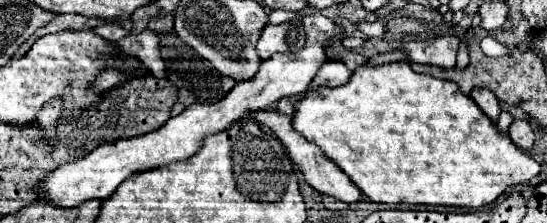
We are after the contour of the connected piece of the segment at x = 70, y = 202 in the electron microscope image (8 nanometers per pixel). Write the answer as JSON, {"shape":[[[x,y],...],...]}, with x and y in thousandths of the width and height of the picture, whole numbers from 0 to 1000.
{"shape":[[[554,72],[550,90],[554,90],[558,143],[561,143],[561,179],[547,233],[499,242],[495,260],[481,269],[473,296],[473,323],[463,350],[433,368],[419,404],[419,422],[400,457],[349,466],[327,520],[309,529],[283,592],[272,592],[272,601],[261,601],[250,619],[236,619],[236,628],[185,646],[181,664],[174,664],[163,700],[148,709],[144,726],[122,726],[122,735],[108,744],[90,789],[82,789],[82,807],[75,816],[75,843],[79,843],[75,897],[101,915],[101,924],[144,924],[148,906],[166,897],[166,888],[192,897],[232,798],[269,771],[269,762],[305,744],[309,726],[342,717],[364,682],[364,664],[371,655],[371,628],[378,610],[415,583],[426,547],[448,538],[459,502],[495,484],[517,430],[539,430],[539,422],[558,413],[565,395],[565,377],[572,368],[576,332],[583,323],[583,305],[598,269],[598,206],[612,179],[623,188],[627,170],[634,170],[634,152],[620,108],[612,108],[609,90],[601,90],[594,72]]]}

